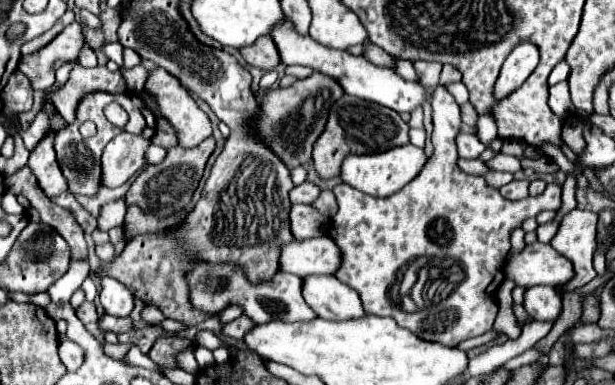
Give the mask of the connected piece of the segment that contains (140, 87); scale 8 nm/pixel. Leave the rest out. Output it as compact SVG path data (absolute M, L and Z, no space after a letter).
M138 65L132 69L126 69L122 66L119 70L126 80L128 91L134 93L142 93L144 91L144 84L148 77L148 70L145 67Z

